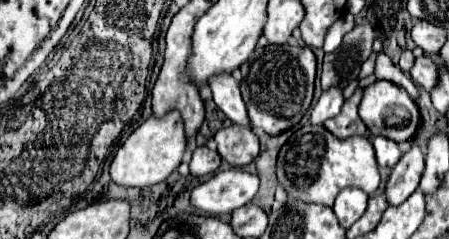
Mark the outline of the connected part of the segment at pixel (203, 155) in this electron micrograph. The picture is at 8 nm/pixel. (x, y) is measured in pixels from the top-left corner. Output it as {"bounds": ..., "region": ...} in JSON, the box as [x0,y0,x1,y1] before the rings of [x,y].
{"bounds":[189,146,221,178],"region":[[[199,146],[193,152],[193,158],[189,162],[191,168],[191,176],[199,178],[199,176],[207,176],[219,170],[221,164],[221,156],[217,150],[211,150],[209,146]]]}

